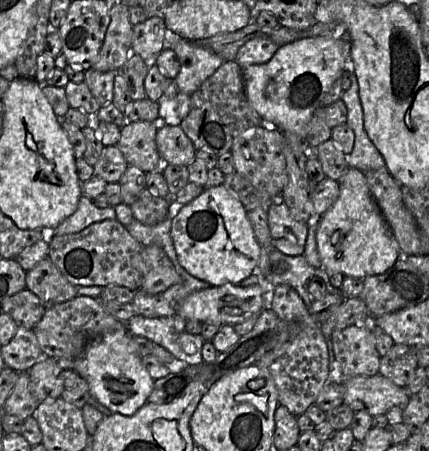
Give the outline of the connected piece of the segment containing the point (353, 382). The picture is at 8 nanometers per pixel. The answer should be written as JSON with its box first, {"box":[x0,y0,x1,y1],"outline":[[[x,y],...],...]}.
{"box":[340,373,410,417],"outline":[[[379,373],[340,379],[344,385],[343,404],[354,412],[366,411],[373,417],[385,415],[395,406],[404,407],[410,399],[406,387],[396,385]]]}

